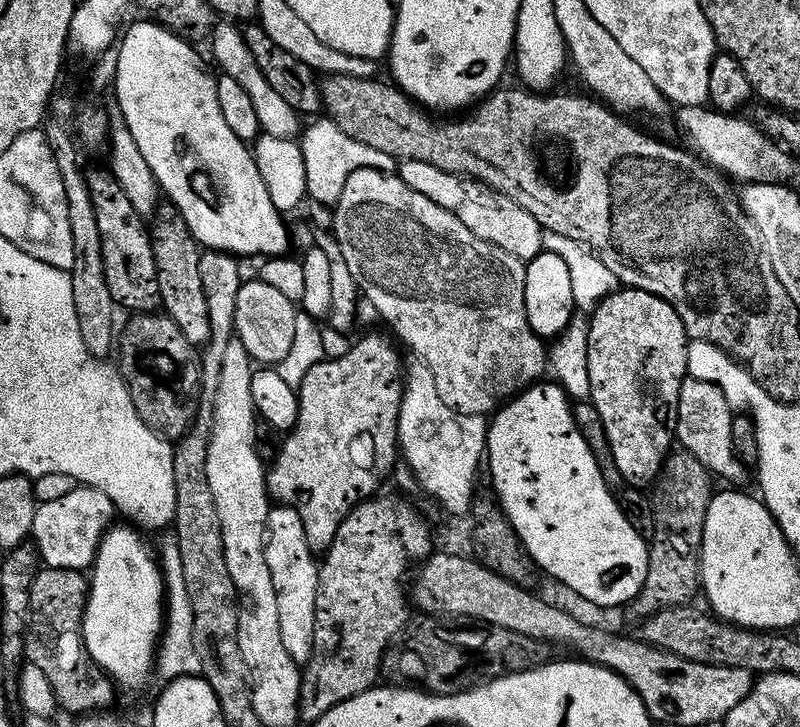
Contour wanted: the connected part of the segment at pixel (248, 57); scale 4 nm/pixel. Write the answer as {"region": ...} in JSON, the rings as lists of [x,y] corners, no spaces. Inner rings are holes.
{"region":[[[220,23],[213,27],[210,37],[212,56],[216,59],[217,66],[221,68],[219,71],[223,75],[234,78],[242,86],[242,89],[246,90],[250,103],[254,105],[254,110],[258,113],[258,122],[260,123],[260,130],[263,135],[286,138],[287,140],[293,139],[301,131],[301,117],[292,109],[290,102],[284,101],[270,87],[270,82],[266,82],[266,78],[262,78],[262,70],[258,70],[258,62],[254,58],[254,54],[250,54],[250,46],[246,46],[243,31],[235,23]]]}

